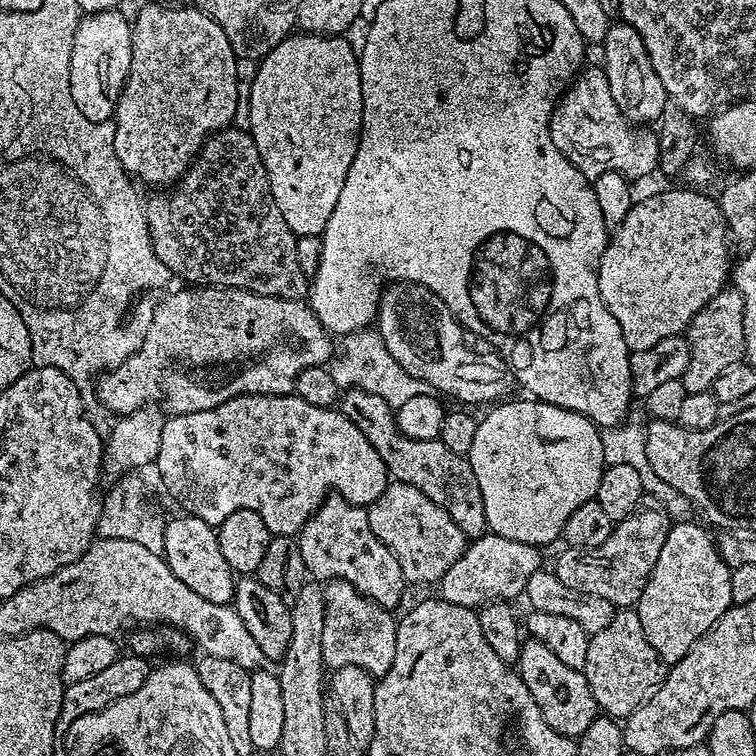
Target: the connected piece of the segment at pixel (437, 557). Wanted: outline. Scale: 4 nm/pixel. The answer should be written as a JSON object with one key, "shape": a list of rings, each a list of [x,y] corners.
{"shape":[[[399,482],[389,483],[384,493],[367,505],[370,518],[370,530],[378,534],[380,541],[398,558],[398,566],[402,566],[402,574],[409,585],[432,584],[435,585],[458,562],[464,553],[466,538],[458,526],[454,526],[454,518],[442,510],[422,490],[409,484]]]}

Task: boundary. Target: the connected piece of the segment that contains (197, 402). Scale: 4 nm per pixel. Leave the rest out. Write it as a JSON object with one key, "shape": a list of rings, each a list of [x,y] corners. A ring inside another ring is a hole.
{"shape":[[[184,286],[181,292],[172,292],[152,312],[152,325],[144,332],[144,341],[139,341],[136,352],[124,364],[119,364],[99,377],[96,392],[100,400],[115,414],[133,412],[139,408],[162,405],[165,413],[177,416],[178,414],[194,414],[198,410],[210,410],[214,406],[222,406],[230,398],[239,396],[253,396],[266,394],[267,396],[286,396],[295,389],[296,379],[307,367],[327,365],[334,355],[332,348],[333,337],[330,335],[319,318],[312,312],[311,307],[304,300],[287,300],[271,294],[263,296],[257,292],[247,292],[245,288],[209,288],[207,286]]]}

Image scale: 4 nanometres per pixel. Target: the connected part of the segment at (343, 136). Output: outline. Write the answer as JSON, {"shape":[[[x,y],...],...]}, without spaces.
{"shape":[[[289,34],[270,54],[255,65],[256,77],[252,80],[252,89],[246,92],[246,108],[248,104],[247,131],[251,132],[258,146],[258,154],[262,158],[262,166],[266,166],[268,188],[272,191],[274,202],[278,202],[278,210],[282,210],[282,218],[286,218],[286,226],[290,226],[293,234],[298,236],[324,235],[326,222],[330,222],[330,214],[334,214],[334,206],[338,206],[338,194],[342,194],[342,182],[346,182],[346,174],[350,170],[350,162],[354,162],[354,154],[360,141],[362,126],[362,78],[360,77],[360,57],[357,49],[343,35],[317,36],[315,34]]]}

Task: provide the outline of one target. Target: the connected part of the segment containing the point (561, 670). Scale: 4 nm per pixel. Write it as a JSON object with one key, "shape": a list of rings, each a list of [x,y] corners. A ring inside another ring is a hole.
{"shape":[[[528,638],[520,645],[520,659],[514,665],[522,682],[526,682],[526,690],[538,702],[538,710],[542,710],[542,718],[558,734],[579,738],[594,722],[598,715],[596,699],[586,682],[583,671],[574,666],[566,666],[550,646]]]}

